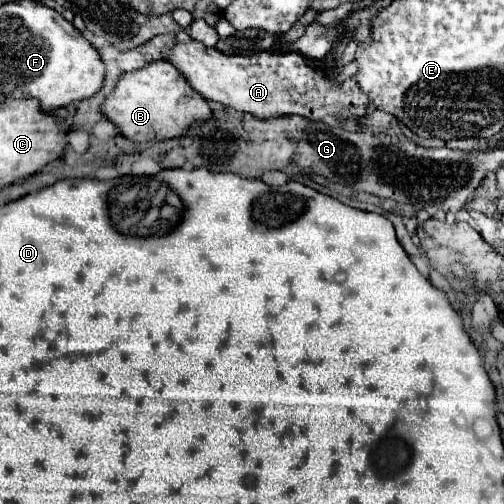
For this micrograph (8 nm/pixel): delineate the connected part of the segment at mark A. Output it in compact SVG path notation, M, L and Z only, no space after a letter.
M200 41L174 43L164 49L164 59L172 63L188 85L208 101L222 103L236 111L252 113L258 119L280 115L302 115L314 121L324 121L332 127L358 129L360 119L366 117L368 97L360 91L354 77L344 85L334 85L320 69L312 67L302 55L268 51L260 55L224 55L216 49L204 47Z

